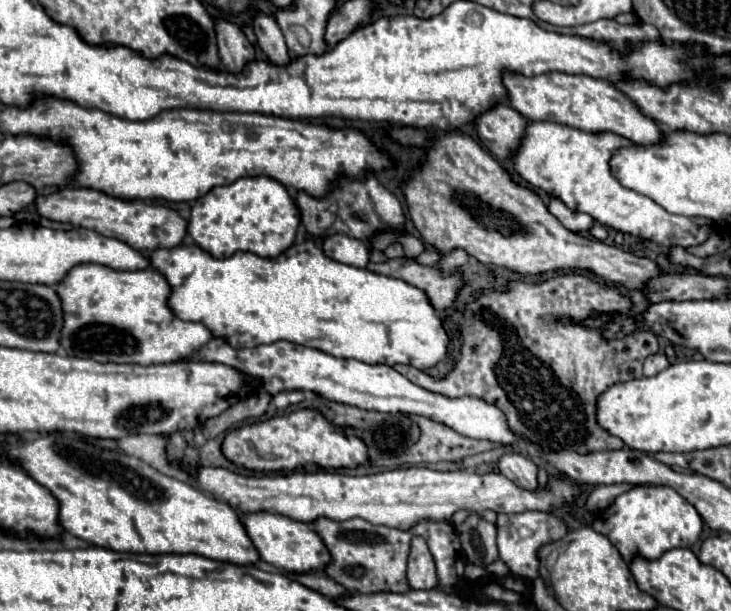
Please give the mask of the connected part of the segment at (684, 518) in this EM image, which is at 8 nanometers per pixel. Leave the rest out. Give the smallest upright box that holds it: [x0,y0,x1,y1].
[592,486,704,562]

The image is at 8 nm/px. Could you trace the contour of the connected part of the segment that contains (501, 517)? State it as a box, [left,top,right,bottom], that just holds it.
[496,510,568,578]

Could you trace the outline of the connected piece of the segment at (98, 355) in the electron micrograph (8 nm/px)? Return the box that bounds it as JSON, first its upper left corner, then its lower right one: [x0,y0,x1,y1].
[54,264,212,364]

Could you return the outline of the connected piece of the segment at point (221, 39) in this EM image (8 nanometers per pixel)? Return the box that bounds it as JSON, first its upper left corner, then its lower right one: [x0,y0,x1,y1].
[214,18,254,72]

